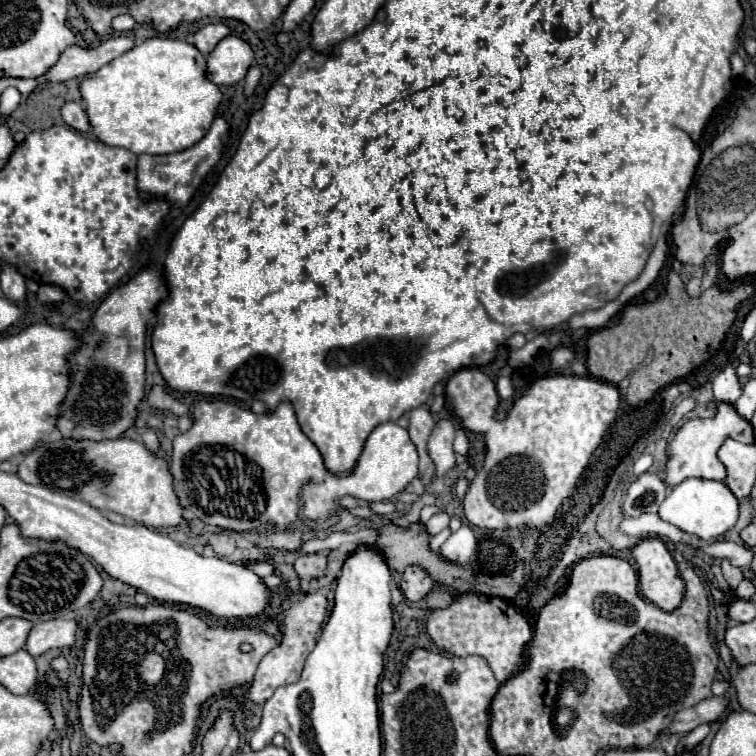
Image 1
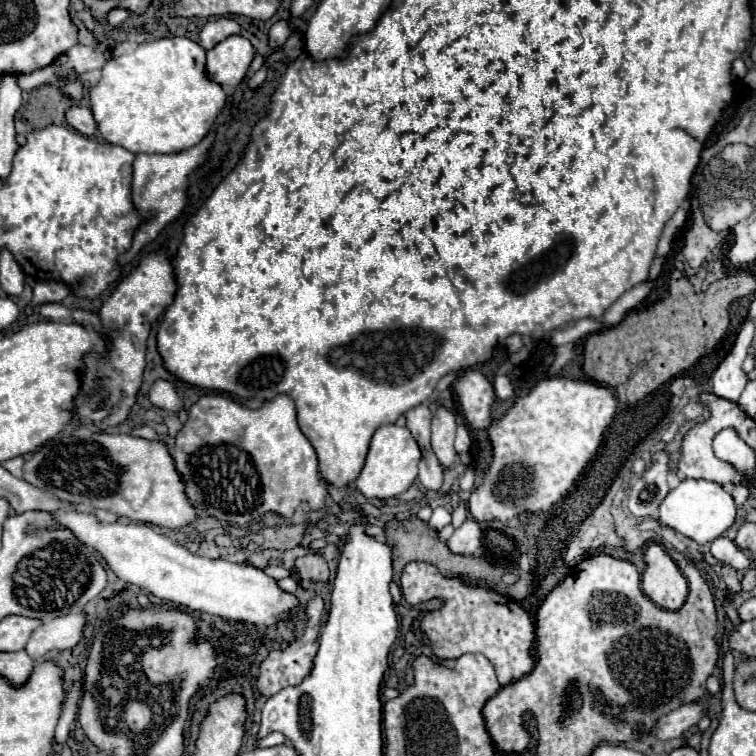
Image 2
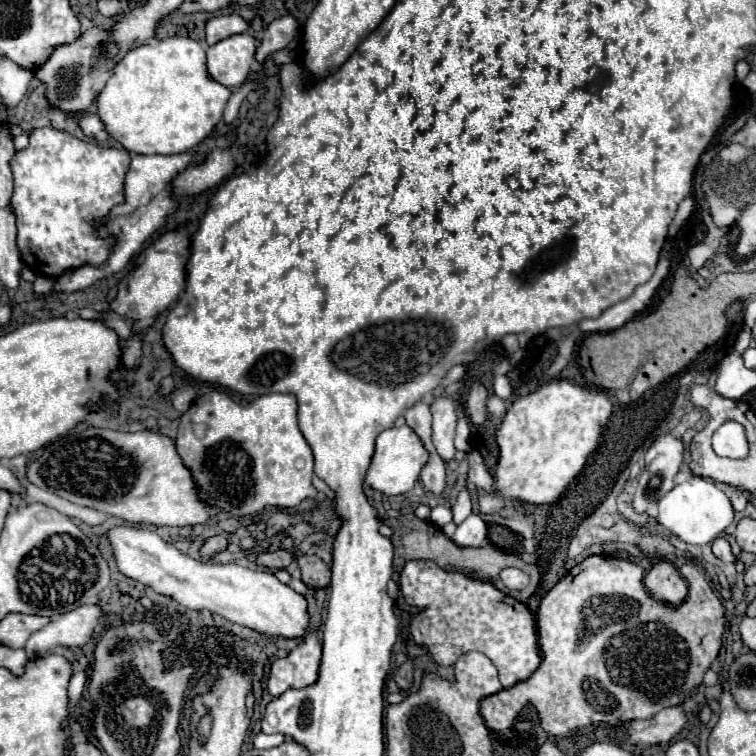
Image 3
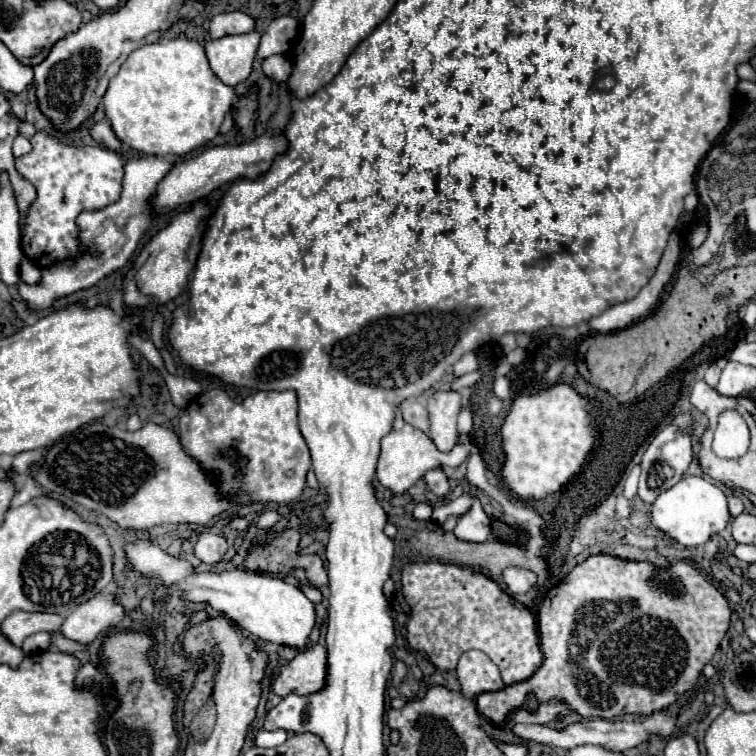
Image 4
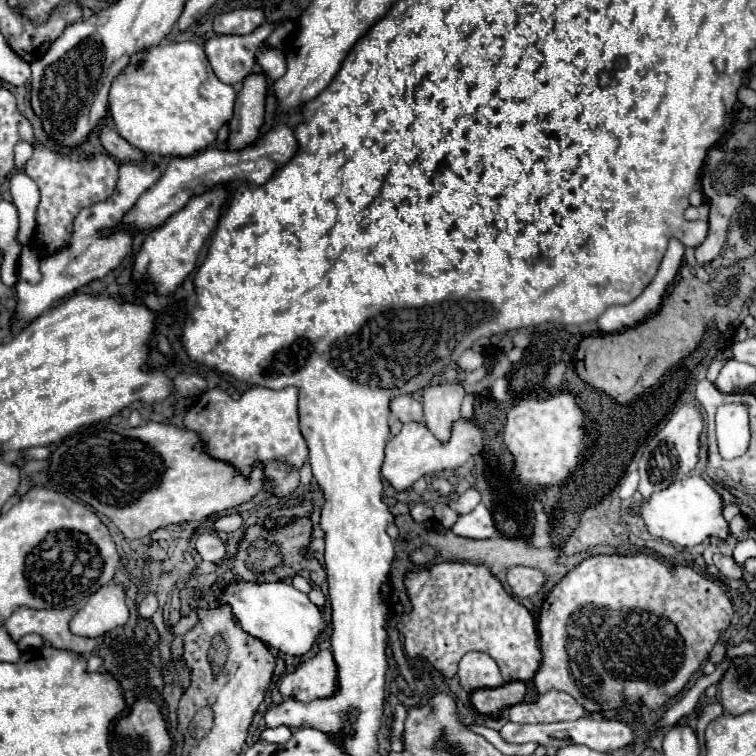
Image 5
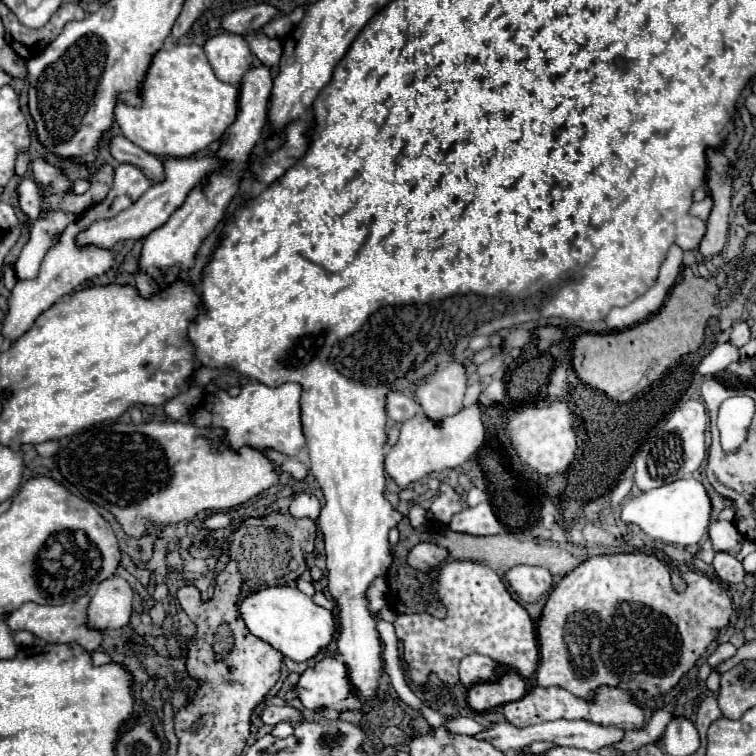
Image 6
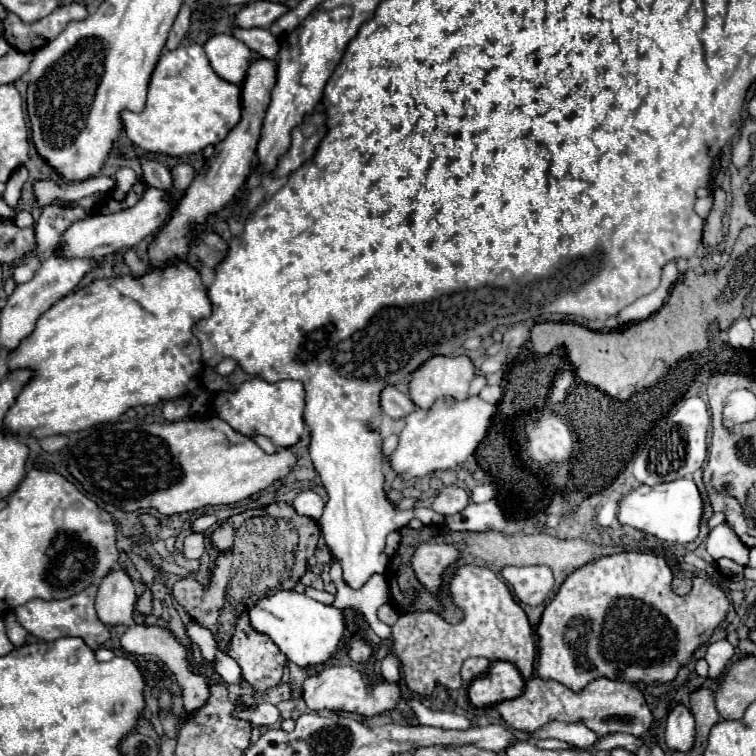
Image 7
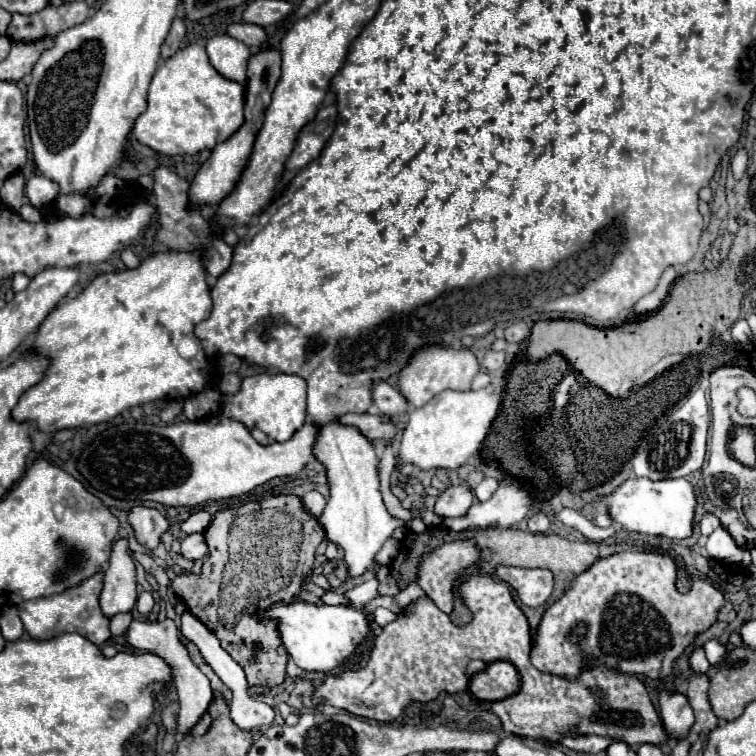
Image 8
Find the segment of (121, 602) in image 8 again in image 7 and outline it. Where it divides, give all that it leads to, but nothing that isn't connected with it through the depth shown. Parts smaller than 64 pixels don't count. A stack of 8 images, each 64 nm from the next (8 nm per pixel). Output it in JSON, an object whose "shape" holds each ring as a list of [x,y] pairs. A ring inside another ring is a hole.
{"shape":[[[124,568],[110,570],[100,582],[96,596],[98,618],[108,626],[130,624],[136,604],[134,584]]]}

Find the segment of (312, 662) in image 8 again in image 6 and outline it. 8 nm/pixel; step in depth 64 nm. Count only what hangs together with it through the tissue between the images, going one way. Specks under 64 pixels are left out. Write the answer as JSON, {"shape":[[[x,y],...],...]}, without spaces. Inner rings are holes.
{"shape":[[[274,586],[258,590],[256,594],[250,594],[246,600],[242,600],[240,612],[254,636],[266,640],[294,662],[306,662],[308,658],[318,656],[336,640],[338,624],[334,612],[314,604],[314,600],[304,596],[296,586]]]}

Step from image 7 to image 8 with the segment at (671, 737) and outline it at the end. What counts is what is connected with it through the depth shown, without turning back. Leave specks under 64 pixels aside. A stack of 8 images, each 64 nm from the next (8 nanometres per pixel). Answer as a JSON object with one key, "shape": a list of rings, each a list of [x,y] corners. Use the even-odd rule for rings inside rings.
{"shape":[[[662,690],[658,702],[660,702],[660,716],[668,734],[674,738],[686,736],[688,728],[694,722],[694,714],[688,704],[688,698],[678,692]]]}

